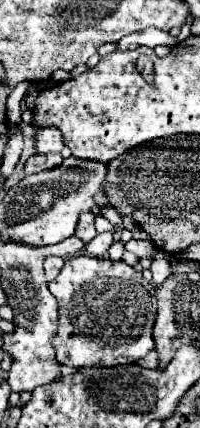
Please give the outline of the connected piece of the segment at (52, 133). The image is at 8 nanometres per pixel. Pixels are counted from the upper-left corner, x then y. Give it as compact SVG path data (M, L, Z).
M41 127L37 133L37 153L59 153L63 149L63 135L57 127Z

